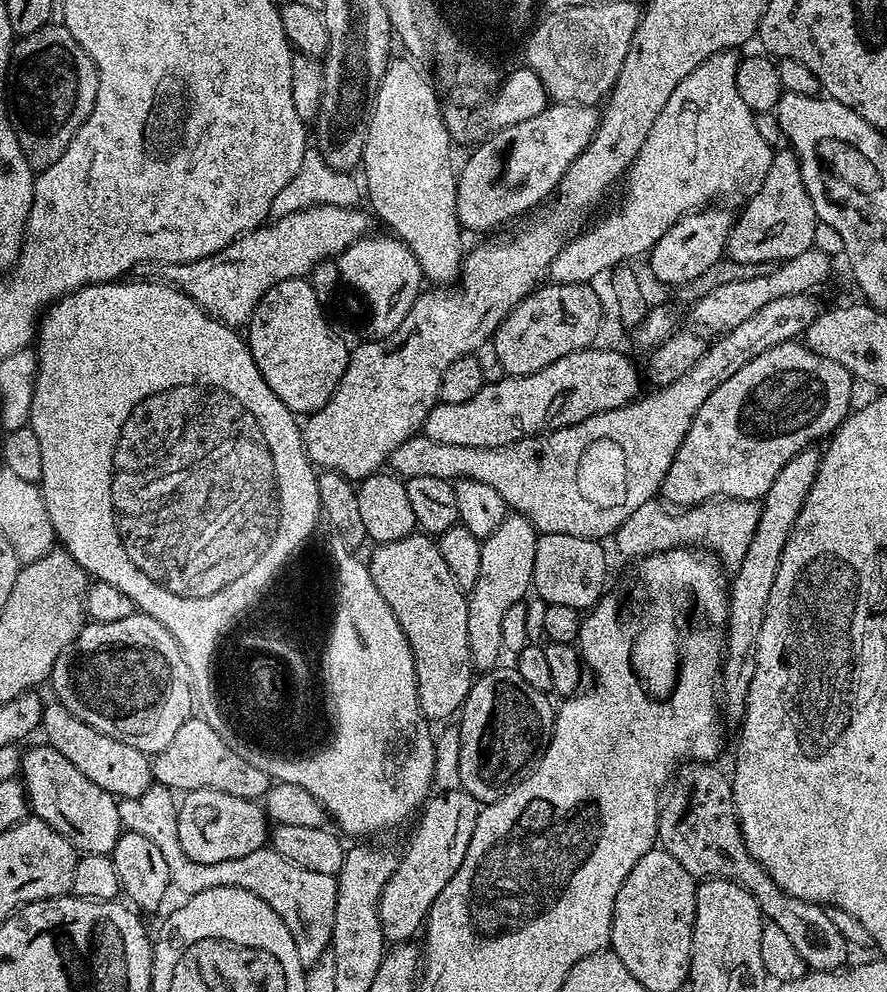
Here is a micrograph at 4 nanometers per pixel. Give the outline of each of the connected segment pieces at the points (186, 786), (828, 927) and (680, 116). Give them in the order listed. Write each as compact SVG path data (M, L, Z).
M193 718L185 722L178 734L174 734L170 746L155 753L151 765L153 781L180 794L209 788L222 790L222 794L234 794L234 798L259 801L268 793L270 787L268 776L236 754L214 727L202 718Z
M692 762L689 768L679 769L680 784L671 785L672 793L663 797L660 806L660 817L656 827L659 847L678 858L682 862L682 870L686 870L697 881L732 880L743 888L758 902L761 912L771 923L777 924L794 942L794 950L802 957L805 965L814 972L838 972L849 963L848 952L850 945L842 938L840 931L830 922L828 908L819 904L811 904L802 898L794 898L788 892L783 892L770 878L770 874L755 858L748 853L744 845L744 835L740 829L740 816L736 812L736 799L732 789L732 781L727 775L723 776L718 769L712 768L708 762Z
M735 51L719 52L702 66L690 70L678 86L674 86L674 94L666 106L662 106L662 114L654 118L654 126L650 126L650 134L646 134L646 142L642 142L642 150L637 154L635 162L626 173L628 189L624 192L624 205L617 212L609 214L605 220L594 225L592 232L585 236L573 235L565 243L564 248L550 262L546 276L553 284L586 284L595 281L595 276L611 273L617 266L632 262L635 256L651 253L652 247L678 222L693 210L703 209L713 202L724 200L747 201L766 182L766 170L770 170L773 145L758 134L756 113L742 102L738 94L738 66L741 57Z

